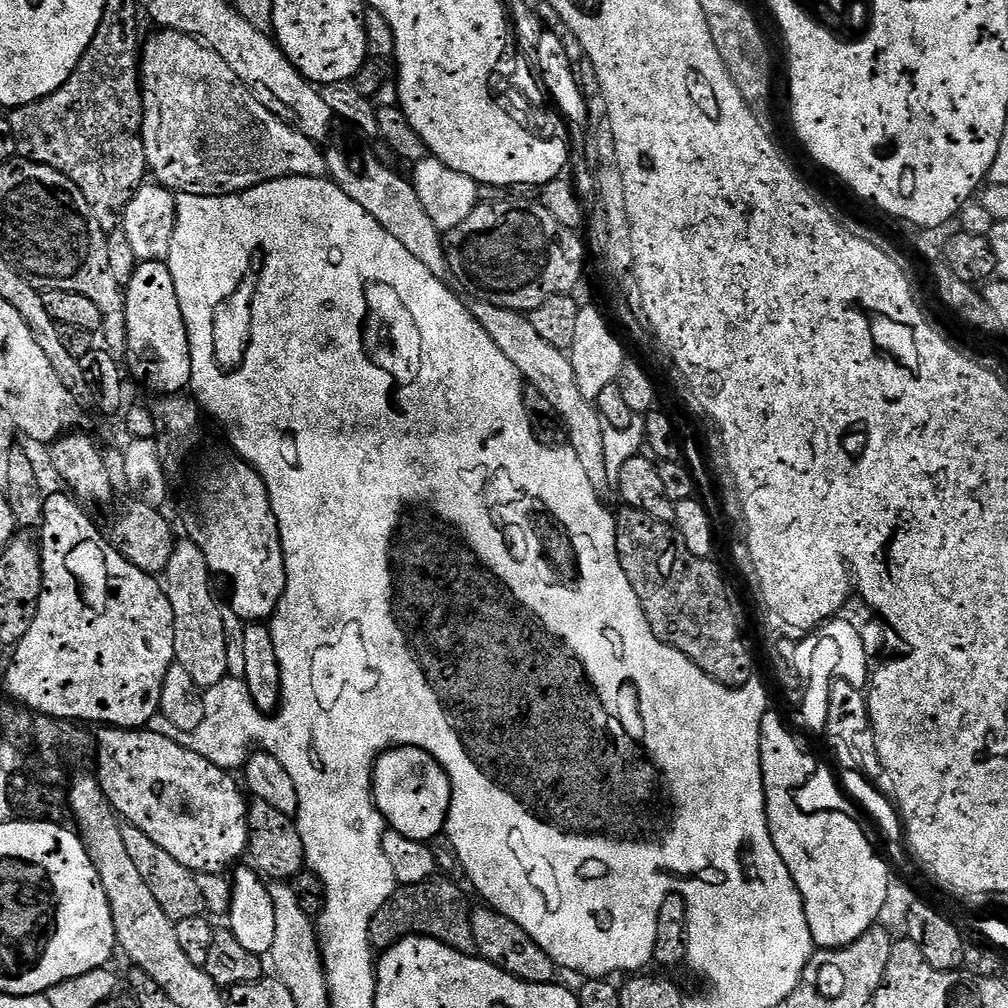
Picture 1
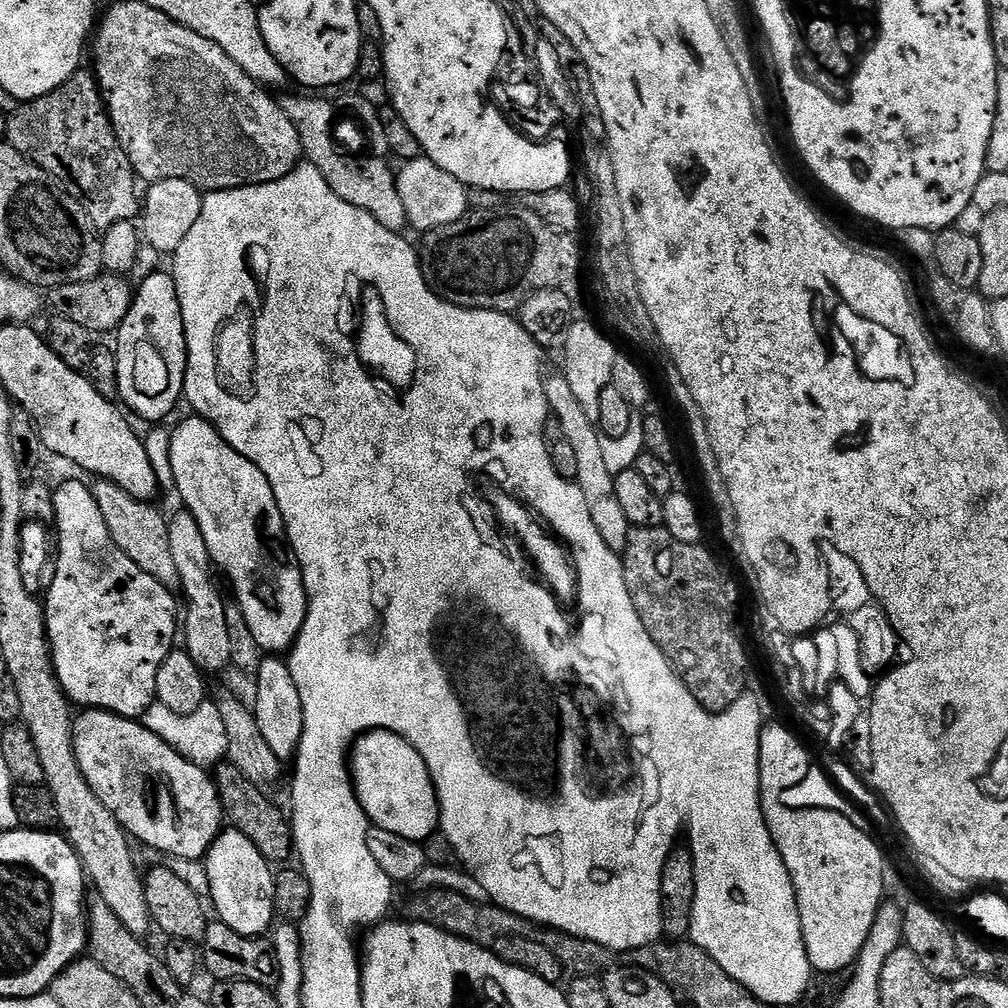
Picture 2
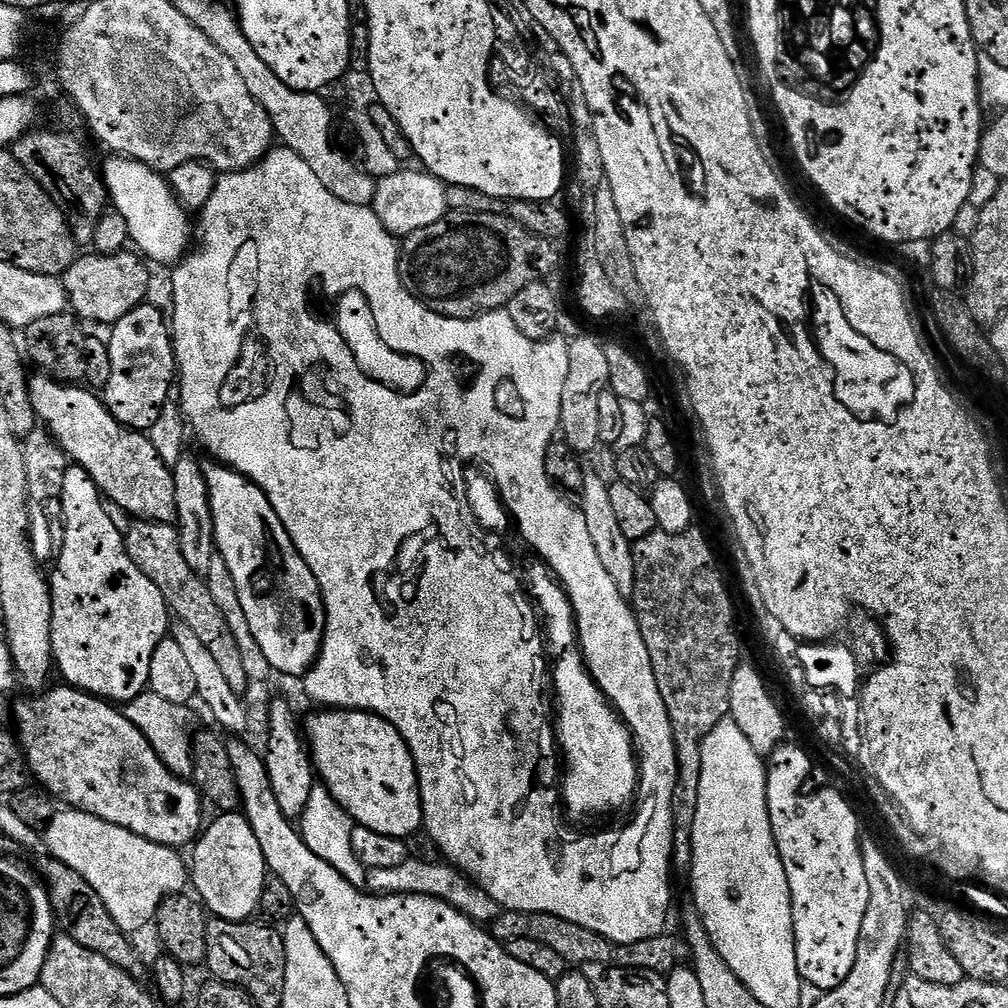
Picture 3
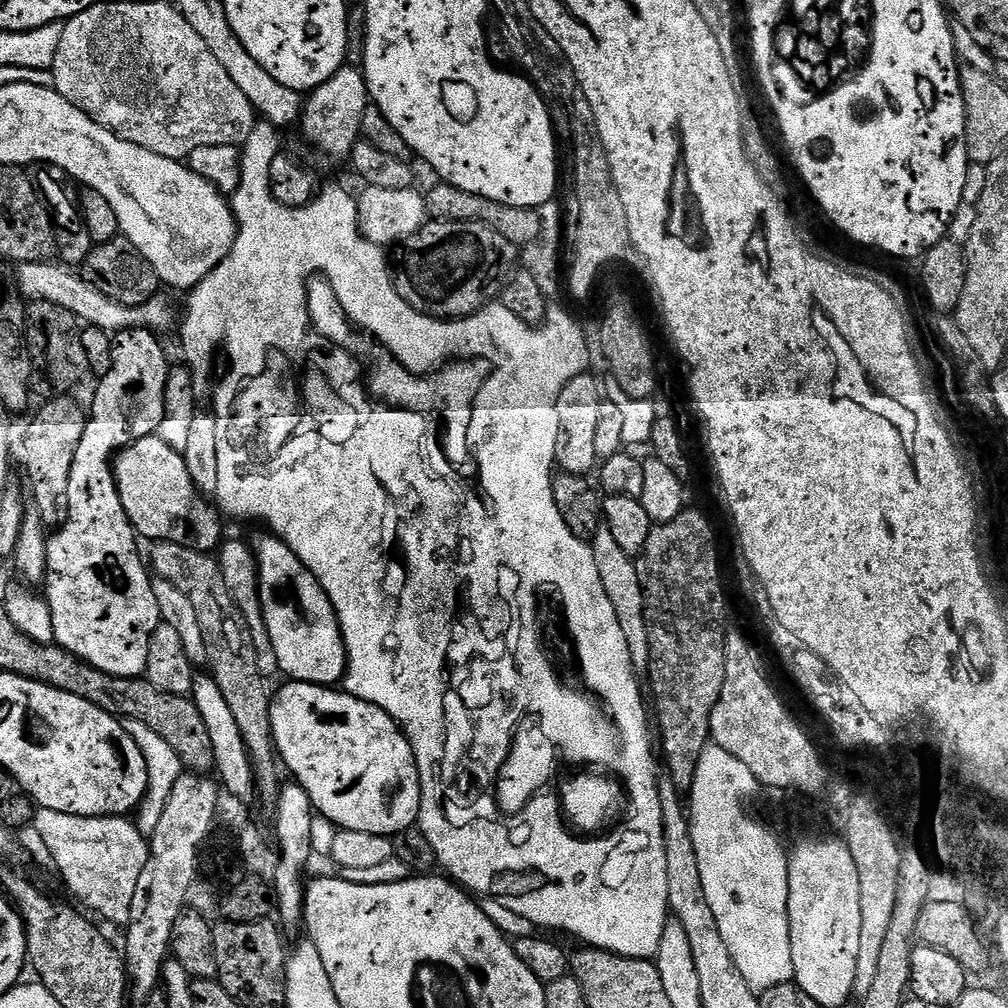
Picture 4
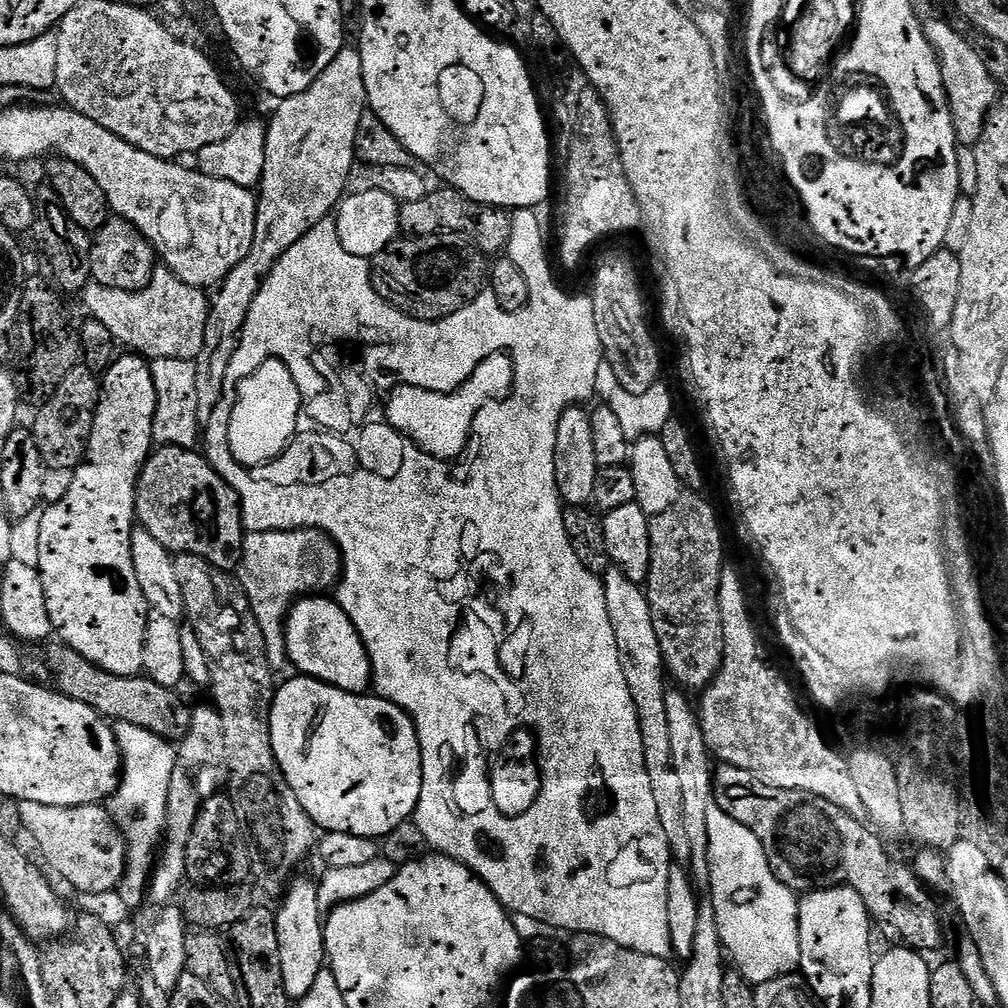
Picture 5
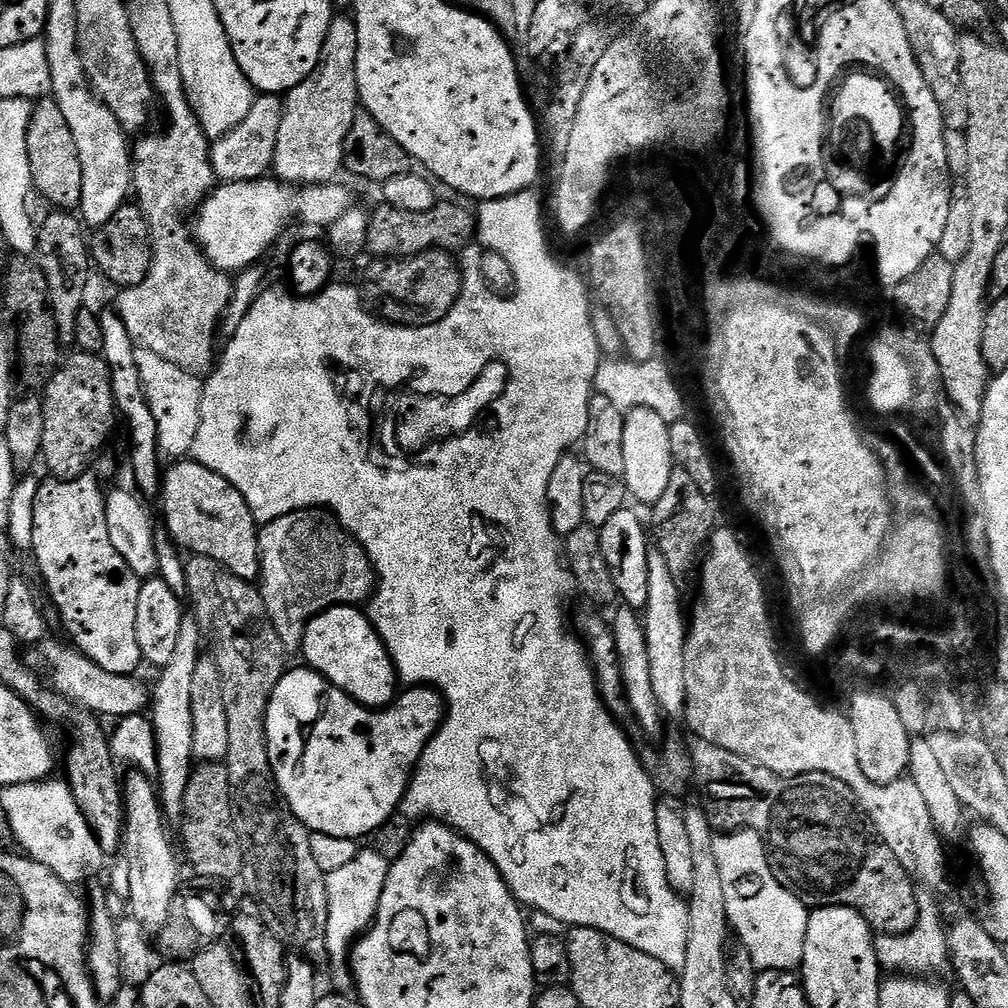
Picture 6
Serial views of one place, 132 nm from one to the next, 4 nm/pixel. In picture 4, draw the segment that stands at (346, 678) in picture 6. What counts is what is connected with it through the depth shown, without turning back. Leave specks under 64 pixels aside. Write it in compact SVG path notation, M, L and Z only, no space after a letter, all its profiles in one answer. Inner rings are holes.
M271 534L263 535L254 541L256 561L259 564L261 608L264 611L266 626L271 629L274 653L281 662L286 662L286 670L288 666L287 679L307 680L310 684L325 686L339 685L348 671L348 655L340 623L330 598L322 590L318 578L314 578L314 574L306 570L304 563L294 554L294 550L290 550L290 546L286 546L284 540L279 540L277 536Z

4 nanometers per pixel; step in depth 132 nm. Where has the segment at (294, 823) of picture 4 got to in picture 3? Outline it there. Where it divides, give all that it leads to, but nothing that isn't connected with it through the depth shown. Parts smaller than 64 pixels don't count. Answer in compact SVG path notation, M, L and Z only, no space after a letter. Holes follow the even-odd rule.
M276 700L268 708L268 741L262 747L264 765L272 783L274 794L278 798L278 806L289 818L299 818L304 815L304 808L314 794L314 765L306 747L302 728L296 725L296 716L292 708L284 700Z

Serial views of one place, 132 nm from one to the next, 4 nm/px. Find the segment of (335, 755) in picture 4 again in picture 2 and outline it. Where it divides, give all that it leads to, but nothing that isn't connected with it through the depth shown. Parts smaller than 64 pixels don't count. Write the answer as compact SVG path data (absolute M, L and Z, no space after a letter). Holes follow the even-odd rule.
M384 728L364 733L350 749L350 771L352 784L356 788L356 800L375 827L390 830L390 834L399 834L401 838L421 842L430 839L440 828L440 800L436 796L432 775L422 754L418 754L418 750L414 750L406 738Z

